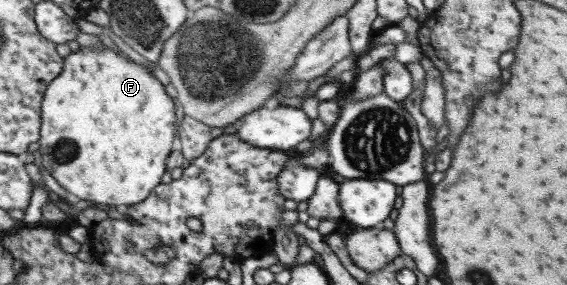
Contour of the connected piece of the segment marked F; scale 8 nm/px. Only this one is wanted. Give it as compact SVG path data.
M104 46L103 48L82 48L77 52L71 52L65 57L65 69L56 78L53 79L46 90L45 98L43 99L42 110L43 124L41 127L41 141L39 142L40 152L38 157L42 166L50 171L56 177L56 181L60 185L64 185L70 193L78 195L80 199L88 199L88 201L96 201L96 203L106 203L106 205L117 206L121 209L127 206L133 206L142 203L146 198L153 194L162 183L162 177L166 173L167 162L169 161L170 154L178 147L176 139L176 105L174 105L174 98L166 93L166 86L160 83L160 79L154 75L153 72L148 71L145 65L134 63L126 54L122 55Z

